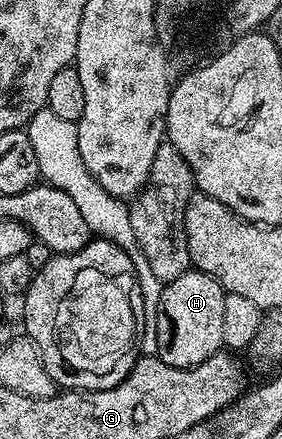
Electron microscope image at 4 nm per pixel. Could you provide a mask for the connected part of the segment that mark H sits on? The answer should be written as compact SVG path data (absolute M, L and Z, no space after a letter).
M194 267L185 275L177 275L177 279L166 282L161 291L160 303L157 304L157 356L169 367L191 369L197 363L205 363L214 353L224 348L221 335L221 319L225 315L225 299L227 293L209 275Z

